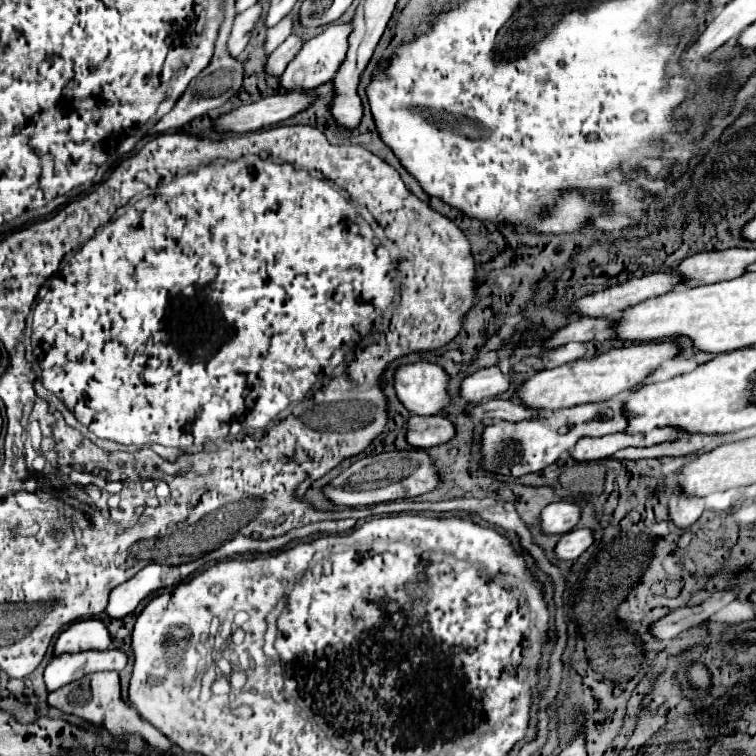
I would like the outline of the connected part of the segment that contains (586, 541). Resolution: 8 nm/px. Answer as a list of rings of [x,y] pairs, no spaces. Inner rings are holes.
[[[573,529],[557,541],[553,553],[557,559],[575,561],[591,543],[593,543],[593,533],[589,529]]]

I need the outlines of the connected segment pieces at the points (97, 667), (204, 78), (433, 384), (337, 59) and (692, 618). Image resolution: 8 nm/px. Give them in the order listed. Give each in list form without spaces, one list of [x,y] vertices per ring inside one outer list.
[[[119,649],[59,655],[59,657],[53,657],[51,663],[45,667],[45,687],[51,693],[89,673],[121,671],[125,663],[127,663],[127,657]]]
[[[231,9],[231,21],[223,21],[221,27],[219,27],[219,35],[217,35],[217,41],[215,41],[215,51],[213,51],[213,57],[211,57],[209,65],[203,69],[203,73],[197,77],[197,81],[191,83],[185,89],[185,93],[177,99],[173,109],[165,117],[161,117],[161,121],[155,127],[151,127],[149,135],[159,135],[159,133],[165,133],[167,129],[179,129],[185,123],[189,123],[191,119],[195,119],[195,117],[199,117],[199,115],[215,109],[215,107],[221,107],[231,95],[237,93],[237,89],[241,87],[241,81],[243,81],[243,67],[233,57],[229,57],[227,49],[225,49],[225,41],[229,37],[229,29],[231,29],[233,19],[235,19],[235,9]]]
[[[417,361],[395,369],[393,387],[411,415],[439,415],[449,405],[447,379],[439,365]]]
[[[331,25],[327,27],[321,35],[313,37],[311,41],[307,41],[303,45],[303,49],[295,55],[295,59],[287,65],[285,73],[281,75],[281,89],[285,93],[305,93],[305,91],[311,91],[311,89],[317,89],[319,85],[323,83],[329,83],[333,77],[335,77],[335,71],[337,71],[337,65],[341,65],[343,61],[343,55],[347,51],[347,37],[351,33],[351,25]]]
[[[719,591],[705,599],[697,607],[683,607],[675,609],[669,615],[657,619],[649,625],[649,635],[657,641],[669,641],[677,637],[681,631],[687,631],[691,627],[697,627],[701,621],[705,621],[709,615],[719,611],[723,605],[731,603],[737,597],[737,591]]]

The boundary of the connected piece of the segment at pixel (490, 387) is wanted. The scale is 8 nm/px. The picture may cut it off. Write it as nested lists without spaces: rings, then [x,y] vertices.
[[[495,365],[495,367],[487,367],[487,369],[477,369],[475,373],[467,375],[461,381],[459,395],[469,403],[479,403],[481,399],[495,397],[507,389],[509,389],[509,381]]]

